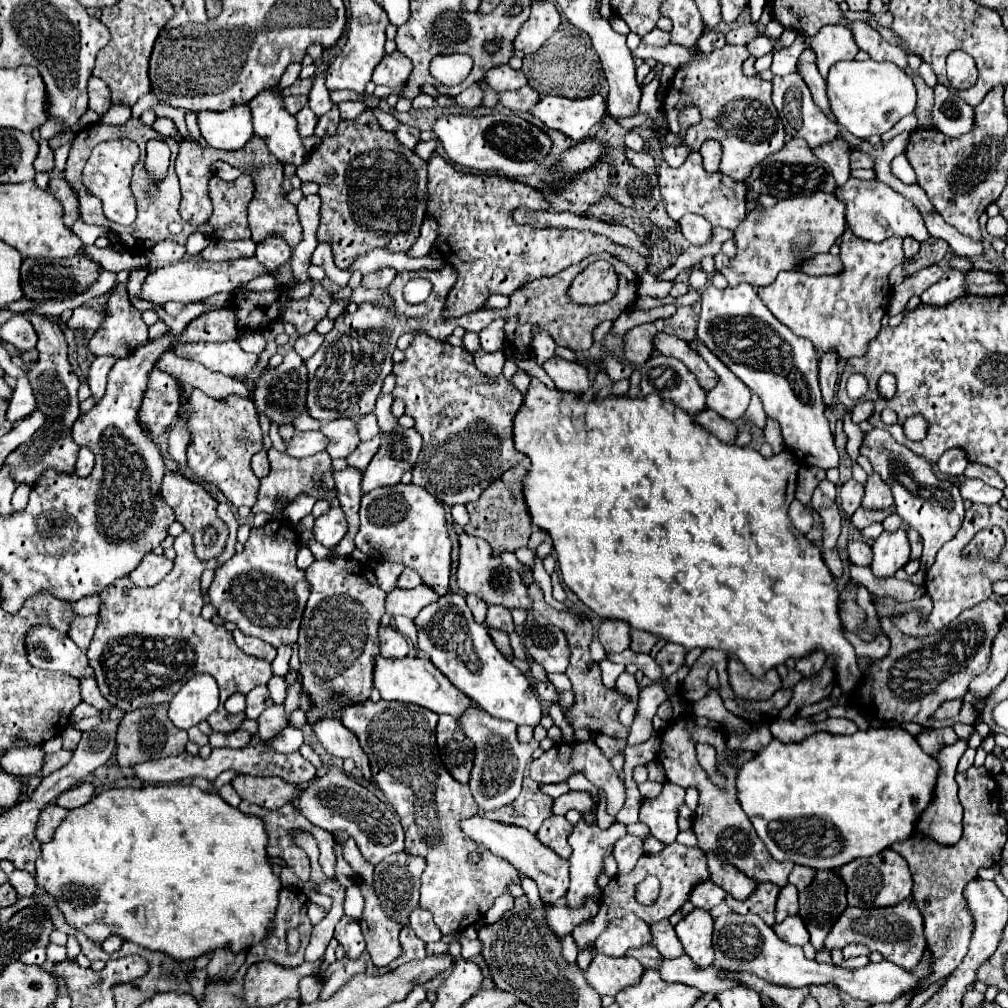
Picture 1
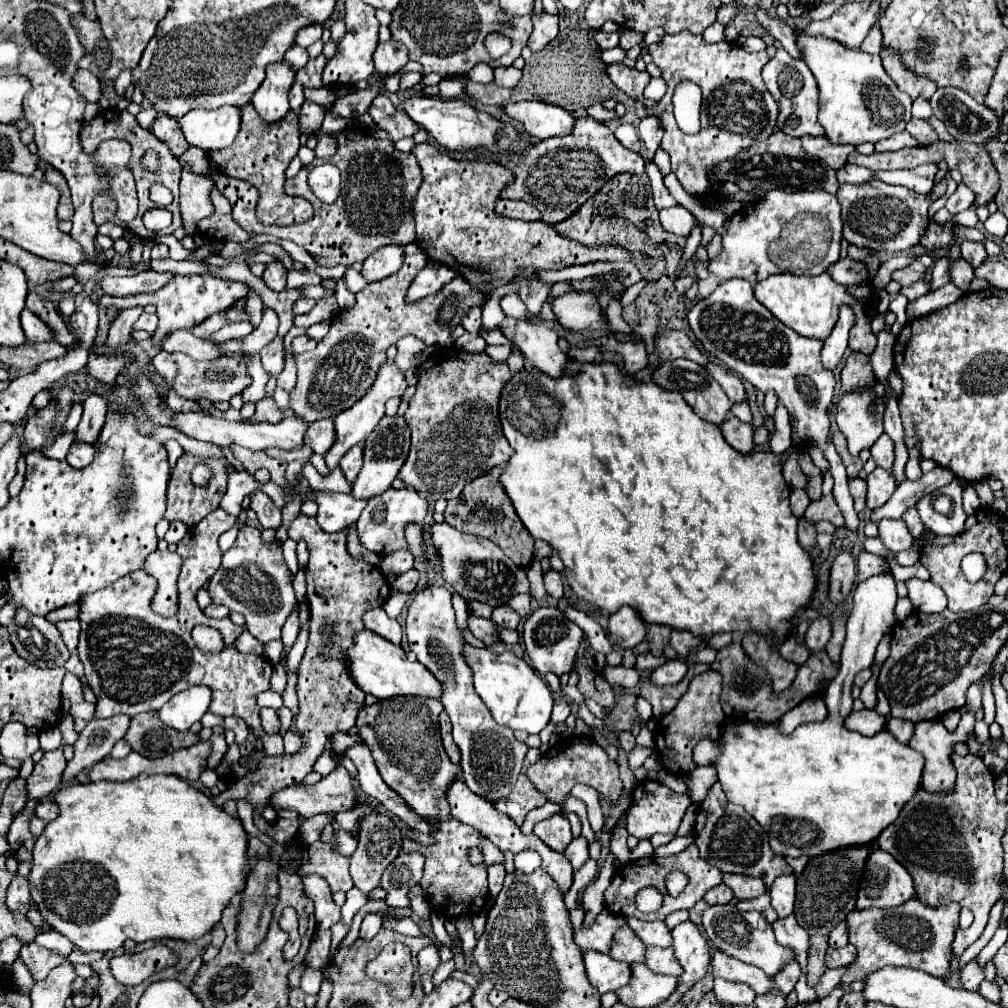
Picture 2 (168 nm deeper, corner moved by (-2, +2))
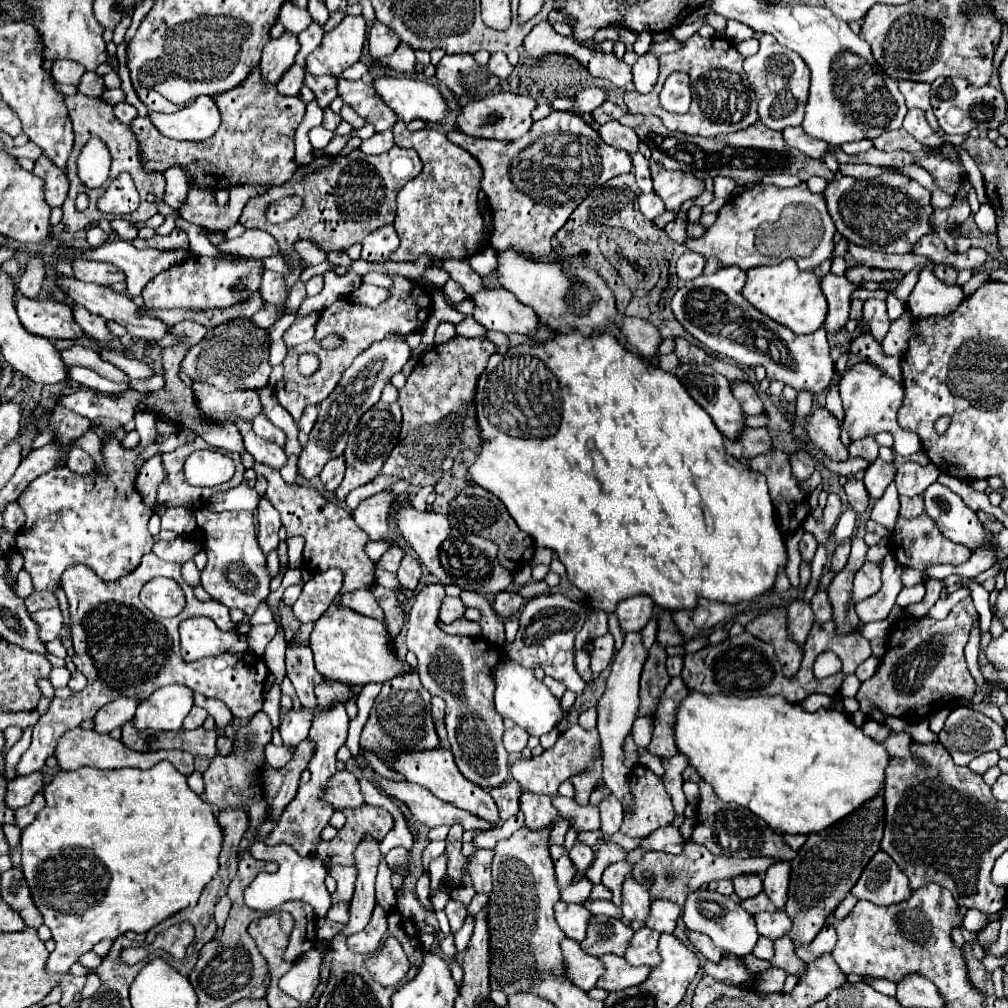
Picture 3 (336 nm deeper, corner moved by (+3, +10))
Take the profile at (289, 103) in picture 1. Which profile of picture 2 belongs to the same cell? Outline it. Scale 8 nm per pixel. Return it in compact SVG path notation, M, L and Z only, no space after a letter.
M299 82L293 84L291 92L289 92L289 102L291 102L291 108L297 112L301 108L301 104L305 102L305 96L303 96L303 86Z

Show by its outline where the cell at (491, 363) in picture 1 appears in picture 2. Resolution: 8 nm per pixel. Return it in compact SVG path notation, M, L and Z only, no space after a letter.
M465 332L461 338L457 338L455 346L459 350L465 350L465 352L483 352L485 350L485 340L479 334Z

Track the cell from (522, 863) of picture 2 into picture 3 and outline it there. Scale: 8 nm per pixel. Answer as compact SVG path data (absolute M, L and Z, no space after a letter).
M558 818L556 824L550 828L550 844L563 845L568 828L570 828L568 820Z

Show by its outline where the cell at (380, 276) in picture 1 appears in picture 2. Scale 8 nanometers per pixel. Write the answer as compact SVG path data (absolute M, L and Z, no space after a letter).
M383 246L379 250L375 250L375 254L371 254L371 258L367 258L363 262L363 278L367 282L377 282L383 280L391 274L395 274L395 270L399 270L399 266L403 264L403 248L401 246Z

